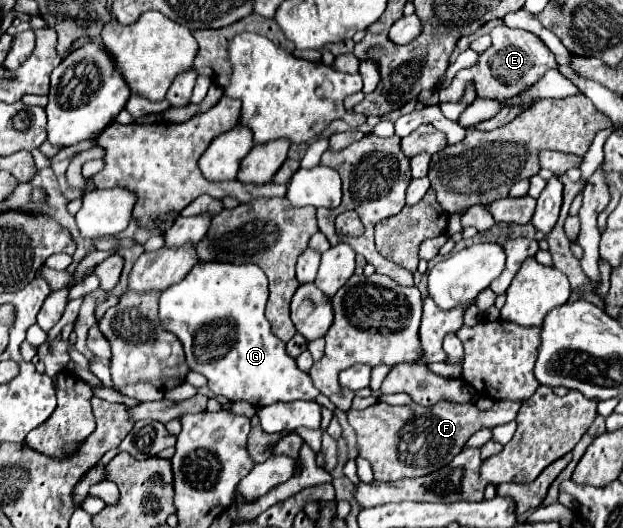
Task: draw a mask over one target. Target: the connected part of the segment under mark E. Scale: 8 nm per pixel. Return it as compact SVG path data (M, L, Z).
M498 25L490 31L490 37L492 37L492 47L486 49L478 57L478 63L474 63L468 69L458 71L458 75L452 79L452 83L446 89L440 89L440 101L458 103L464 97L468 83L474 83L476 95L482 99L506 101L506 99L518 95L520 91L524 91L526 87L534 85L548 69L558 67L552 51L530 31Z

